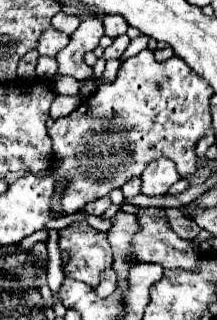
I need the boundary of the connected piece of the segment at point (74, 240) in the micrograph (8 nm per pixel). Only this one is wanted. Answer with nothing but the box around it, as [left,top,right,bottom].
[59,220,113,288]

